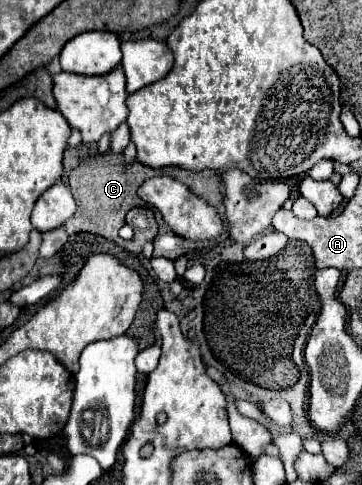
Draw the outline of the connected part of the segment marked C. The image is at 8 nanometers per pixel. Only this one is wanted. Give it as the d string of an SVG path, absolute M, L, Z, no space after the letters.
M115 153L95 155L87 159L69 175L69 187L77 201L77 211L65 223L65 227L69 229L69 233L99 233L101 237L107 237L109 241L125 249L125 241L119 237L119 229L125 225L125 215L129 207L145 205L137 197L137 187L153 175L157 175L157 171L141 165L139 161L135 161L131 167L125 167L123 155L115 155Z

